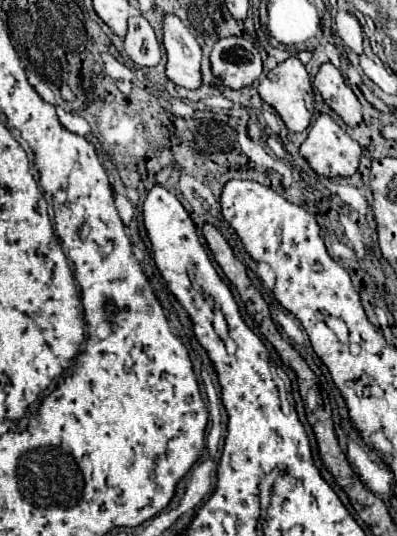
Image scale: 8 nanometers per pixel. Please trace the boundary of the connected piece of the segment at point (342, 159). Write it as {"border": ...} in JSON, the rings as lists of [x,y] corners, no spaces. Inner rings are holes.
{"border":[[[321,114],[321,116],[317,116],[315,122],[311,124],[309,136],[307,136],[307,140],[301,144],[299,154],[309,162],[309,166],[311,166],[319,176],[325,176],[325,178],[353,176],[353,174],[357,172],[357,166],[359,166],[361,146],[359,146],[353,138],[349,138],[349,136],[337,126],[337,122],[335,122],[331,116]]]}

